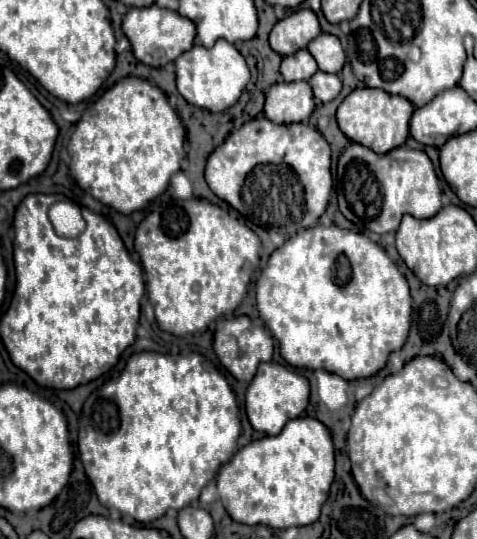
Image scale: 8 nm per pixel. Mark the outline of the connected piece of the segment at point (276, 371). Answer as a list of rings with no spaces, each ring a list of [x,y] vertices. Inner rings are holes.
[[[265,362],[259,366],[259,372],[255,374],[253,382],[247,388],[245,412],[247,412],[251,426],[257,432],[263,432],[267,436],[277,436],[289,420],[303,414],[303,410],[307,408],[307,402],[309,402],[309,382],[305,376],[281,364]]]

